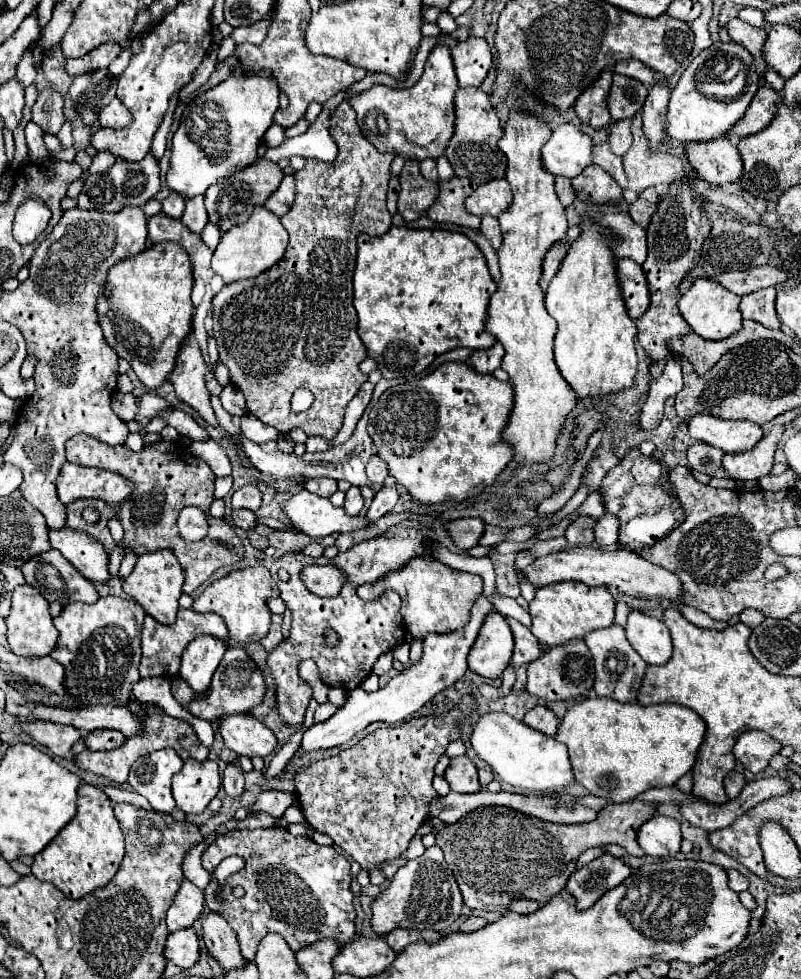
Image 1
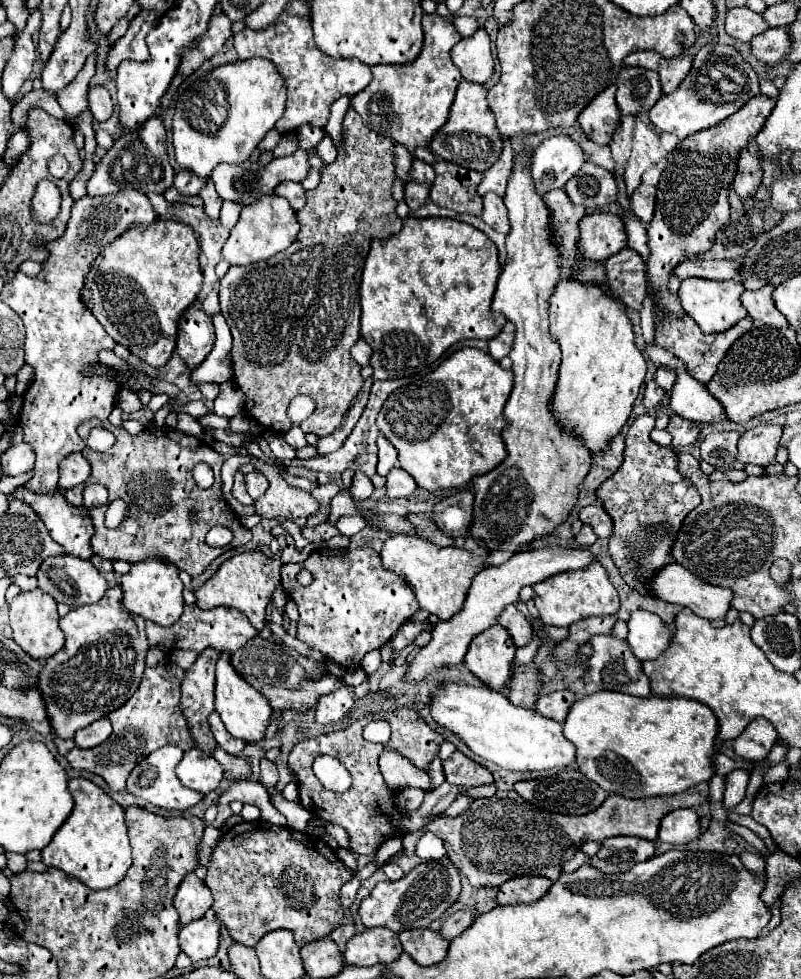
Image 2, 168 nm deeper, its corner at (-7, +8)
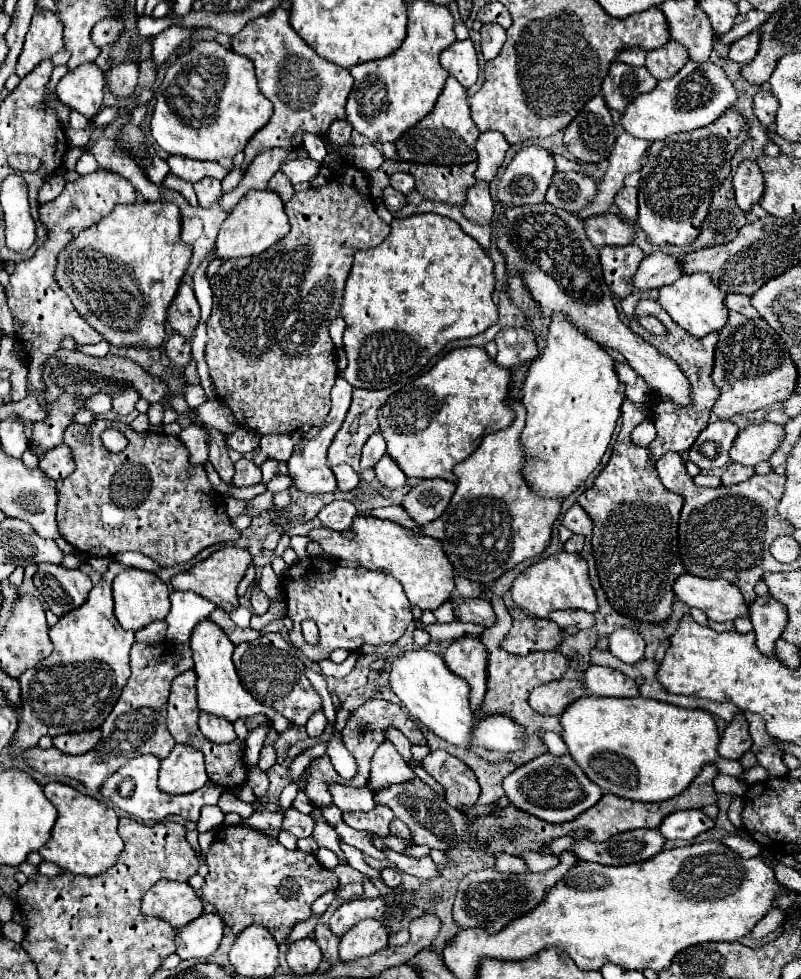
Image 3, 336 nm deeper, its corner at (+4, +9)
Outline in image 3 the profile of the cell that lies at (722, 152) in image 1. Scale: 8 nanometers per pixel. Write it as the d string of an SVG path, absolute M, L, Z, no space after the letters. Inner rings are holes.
M744 159L736 173L734 173L734 191L736 191L736 203L742 211L750 211L752 205L756 205L764 193L764 179L762 171L756 165L756 161Z

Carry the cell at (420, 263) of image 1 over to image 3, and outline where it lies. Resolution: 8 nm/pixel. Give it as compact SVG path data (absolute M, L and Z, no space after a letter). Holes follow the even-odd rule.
M410 215L406 219L394 219L390 223L390 235L378 245L372 247L368 251L360 251L354 257L354 265L348 273L346 279L346 287L344 287L344 295L342 295L342 313L346 319L346 331L344 331L344 351L346 351L346 359L348 365L344 371L340 371L338 375L342 379L346 379L352 387L358 389L386 389L392 387L394 383L400 383L404 379L416 377L420 375L422 367L442 351L442 347L454 339L464 339L464 337L474 337L482 331L486 331L490 325L494 325L498 321L498 307L492 299L494 295L494 287L496 287L496 277L494 277L494 263L492 259L484 253L484 249L472 241L472 237L468 237L452 219L440 217L440 215Z

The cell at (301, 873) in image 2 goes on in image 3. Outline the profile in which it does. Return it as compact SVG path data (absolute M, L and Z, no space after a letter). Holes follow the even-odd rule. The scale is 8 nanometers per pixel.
M224 827L216 833L208 853L210 873L200 895L214 905L216 913L234 935L260 923L282 945L292 927L310 917L310 905L326 891L338 889L338 879L324 869L314 853L286 849L276 839L250 827Z

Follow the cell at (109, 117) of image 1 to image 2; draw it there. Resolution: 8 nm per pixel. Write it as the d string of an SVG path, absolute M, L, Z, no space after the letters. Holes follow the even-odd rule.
M97 86L93 90L89 90L89 110L95 116L95 120L103 122L107 118L111 118L113 114L113 100L109 96L109 92L103 86Z

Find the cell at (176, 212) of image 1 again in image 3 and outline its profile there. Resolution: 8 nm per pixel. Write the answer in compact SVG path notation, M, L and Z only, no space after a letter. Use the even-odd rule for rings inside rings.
M168 155L166 157L166 163L170 165L170 173L180 177L180 179L186 179L190 183L196 183L200 181L202 177L210 175L210 177L216 177L216 179L224 179L230 169L224 169L222 165L218 163L210 163L210 161L196 161L196 159L186 159L186 157L180 157L180 155Z

